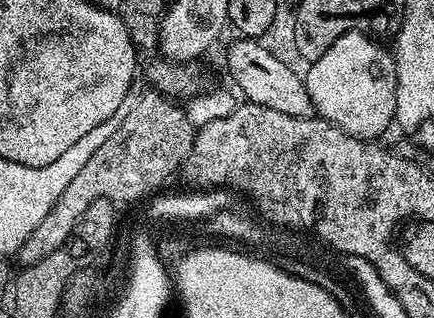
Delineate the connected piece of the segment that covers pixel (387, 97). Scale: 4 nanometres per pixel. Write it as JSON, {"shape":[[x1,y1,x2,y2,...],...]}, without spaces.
{"shape":[[346,31,321,57,310,64,305,71,307,92,315,106,315,115,337,124,345,133,358,139,378,140,378,135,387,131,387,126,395,123,395,106,397,105,397,65,395,56,390,50,382,47,370,34,362,31]]}

